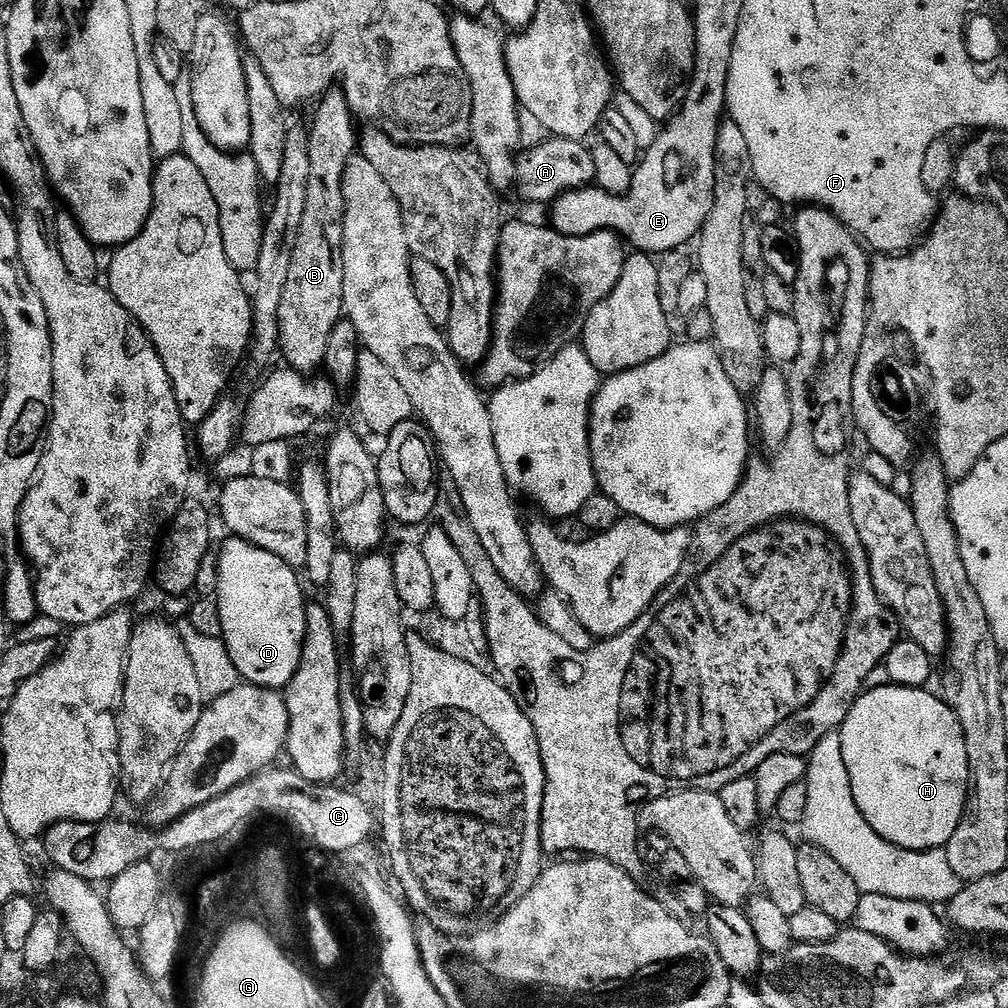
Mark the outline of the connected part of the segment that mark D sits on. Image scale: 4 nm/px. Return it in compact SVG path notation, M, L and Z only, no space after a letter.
M228 538L218 549L217 574L218 586L214 599L221 614L222 639L237 668L239 679L259 688L287 688L290 678L294 678L298 670L306 638L306 599L296 577L299 576L297 569L270 554L270 550L262 550L239 538Z

